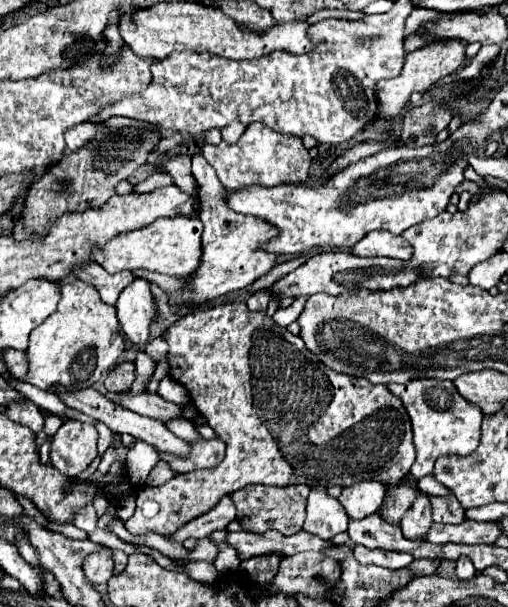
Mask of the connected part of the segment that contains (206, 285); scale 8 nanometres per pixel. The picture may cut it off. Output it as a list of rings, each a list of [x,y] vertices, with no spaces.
[[[193,155],[193,175],[197,179],[197,185],[201,189],[201,215],[199,219],[205,225],[203,231],[203,257],[201,257],[201,269],[185,279],[189,289],[181,293],[179,297],[169,295],[169,303],[173,309],[177,309],[179,301],[193,301],[193,303],[203,303],[209,299],[217,299],[229,291],[243,289],[269,273],[277,265],[275,253],[269,253],[261,249],[265,241],[271,241],[277,235],[277,227],[269,225],[267,221],[261,221],[259,217],[249,217],[235,213],[227,207],[223,201],[223,185],[217,179],[213,167],[205,161],[203,155]]]

